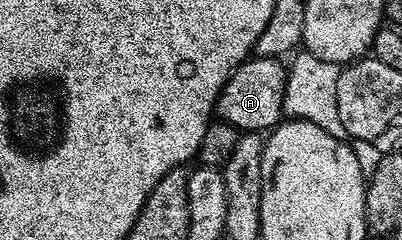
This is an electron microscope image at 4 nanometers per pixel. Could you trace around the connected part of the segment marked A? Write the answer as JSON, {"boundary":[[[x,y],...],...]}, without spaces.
{"boundary":[[[252,55],[243,61],[225,82],[215,104],[218,119],[224,124],[232,124],[240,133],[266,133],[284,119],[283,95],[287,85],[287,68],[282,59],[273,56]]]}

